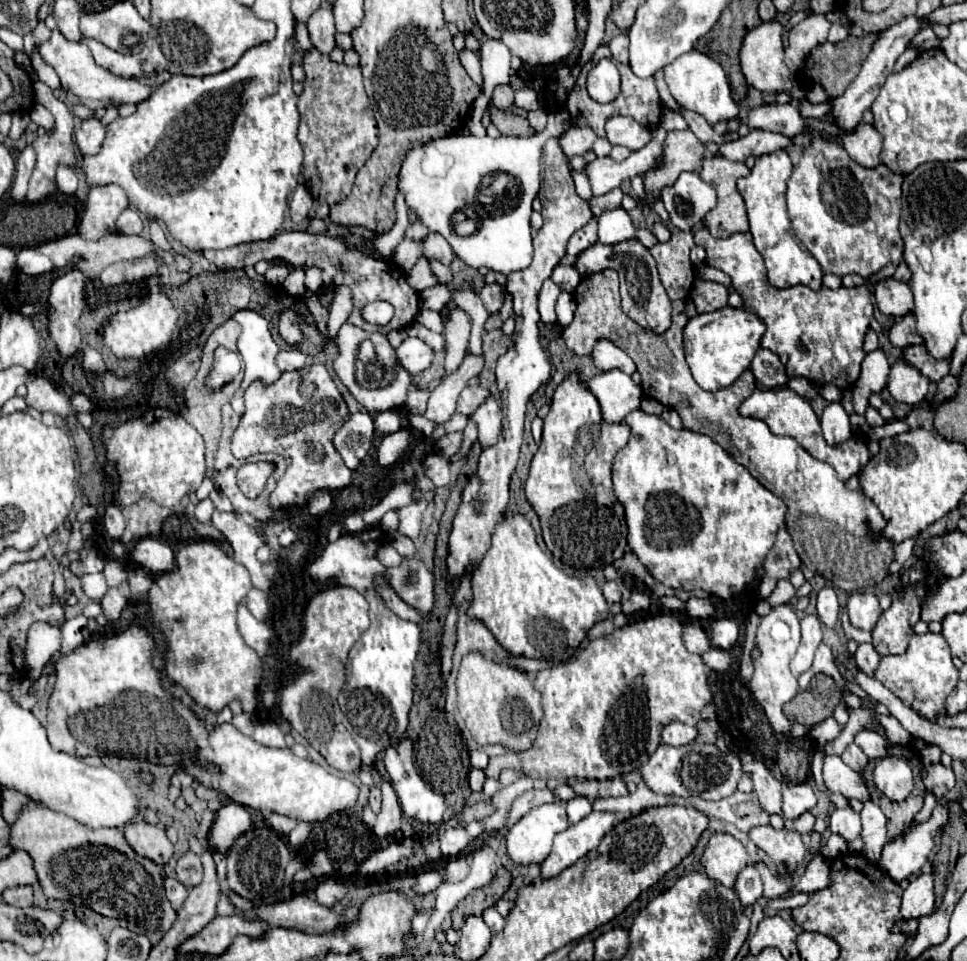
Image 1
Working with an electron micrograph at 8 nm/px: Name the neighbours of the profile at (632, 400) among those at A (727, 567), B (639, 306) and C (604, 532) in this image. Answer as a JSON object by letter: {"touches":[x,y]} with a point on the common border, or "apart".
{"A":{"touches":[629,413]},"B":"apart","C":{"touches":[600,407]}}

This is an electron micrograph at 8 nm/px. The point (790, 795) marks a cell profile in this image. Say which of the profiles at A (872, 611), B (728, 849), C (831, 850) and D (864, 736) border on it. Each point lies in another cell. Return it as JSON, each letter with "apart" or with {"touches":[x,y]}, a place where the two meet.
{"A":"apart","B":"apart","C":"apart","D":"apart"}

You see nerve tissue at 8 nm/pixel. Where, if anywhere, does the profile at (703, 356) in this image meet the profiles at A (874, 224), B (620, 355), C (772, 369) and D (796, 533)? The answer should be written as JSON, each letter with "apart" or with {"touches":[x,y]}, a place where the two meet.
{"A":"apart","B":"apart","C":{"touches":[753,357]},"D":{"touches":[690,368]}}

